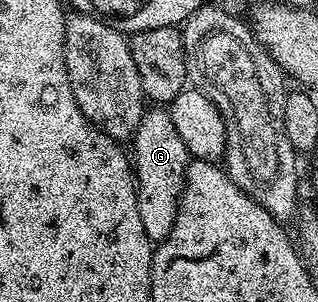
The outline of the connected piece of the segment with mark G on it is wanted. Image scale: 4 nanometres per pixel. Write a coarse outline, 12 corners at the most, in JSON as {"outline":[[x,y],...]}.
{"outline":[[153,106],[131,139],[139,219],[151,242],[175,226],[190,155]]}

